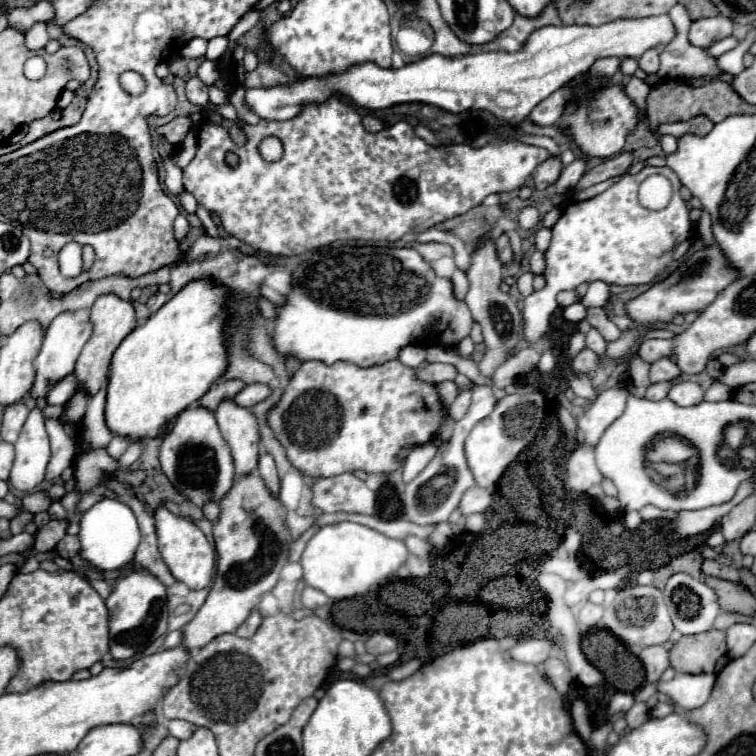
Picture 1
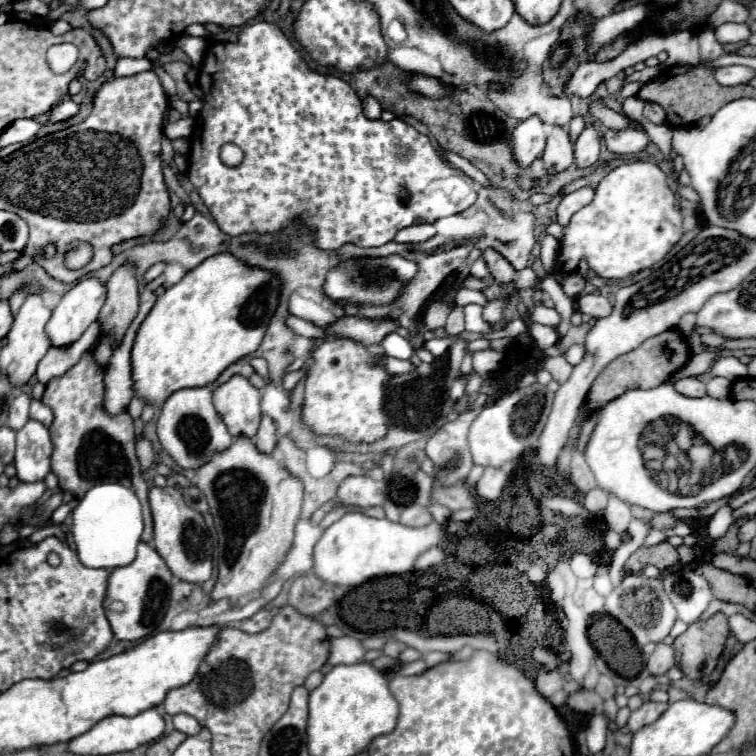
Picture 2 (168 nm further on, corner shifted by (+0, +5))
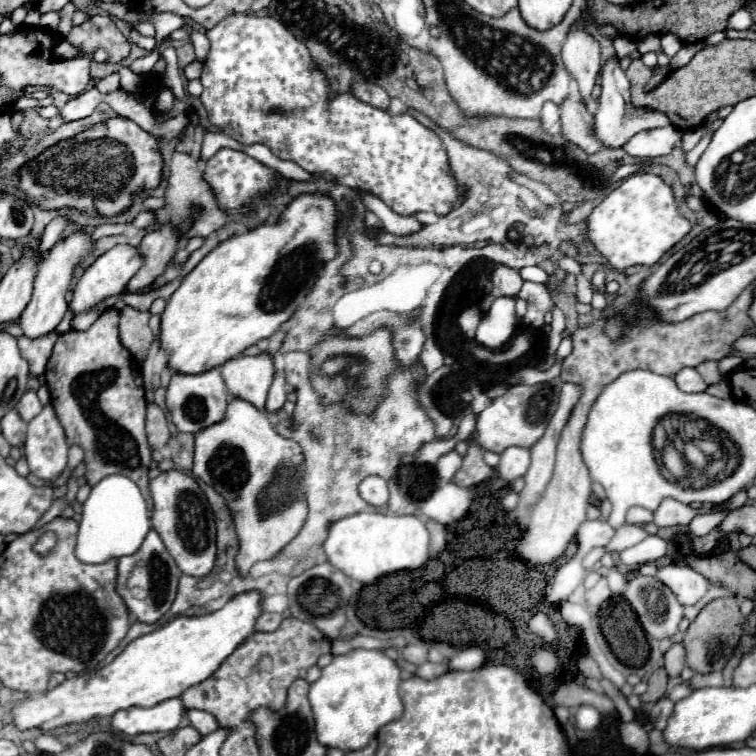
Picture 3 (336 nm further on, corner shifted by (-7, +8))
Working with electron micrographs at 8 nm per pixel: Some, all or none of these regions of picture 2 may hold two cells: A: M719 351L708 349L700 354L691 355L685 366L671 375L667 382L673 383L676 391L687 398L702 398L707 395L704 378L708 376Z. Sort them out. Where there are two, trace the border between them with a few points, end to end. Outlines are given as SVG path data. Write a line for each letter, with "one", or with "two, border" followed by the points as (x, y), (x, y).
A: two, border (701, 377), (681, 377), (673, 383)

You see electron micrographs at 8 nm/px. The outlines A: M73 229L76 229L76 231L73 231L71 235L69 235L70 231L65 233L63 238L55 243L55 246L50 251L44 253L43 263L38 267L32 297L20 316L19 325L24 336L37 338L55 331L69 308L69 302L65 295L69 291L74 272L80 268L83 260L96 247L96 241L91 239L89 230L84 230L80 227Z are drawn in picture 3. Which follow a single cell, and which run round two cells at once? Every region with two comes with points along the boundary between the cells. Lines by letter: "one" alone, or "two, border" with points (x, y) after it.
A: one

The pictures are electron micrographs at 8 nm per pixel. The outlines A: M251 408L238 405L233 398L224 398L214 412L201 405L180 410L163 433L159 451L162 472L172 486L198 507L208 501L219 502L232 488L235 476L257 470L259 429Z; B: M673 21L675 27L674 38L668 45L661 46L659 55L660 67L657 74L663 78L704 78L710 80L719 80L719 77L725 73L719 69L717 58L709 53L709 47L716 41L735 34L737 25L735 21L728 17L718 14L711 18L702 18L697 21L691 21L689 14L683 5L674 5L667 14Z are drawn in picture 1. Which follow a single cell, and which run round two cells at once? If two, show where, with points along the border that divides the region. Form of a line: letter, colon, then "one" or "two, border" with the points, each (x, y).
A: two, border (214, 412), (213, 415), (217, 422), (217, 427), (230, 449), (235, 475)
B: two, border (692, 21), (688, 30), (688, 40), (696, 46), (708, 48)

